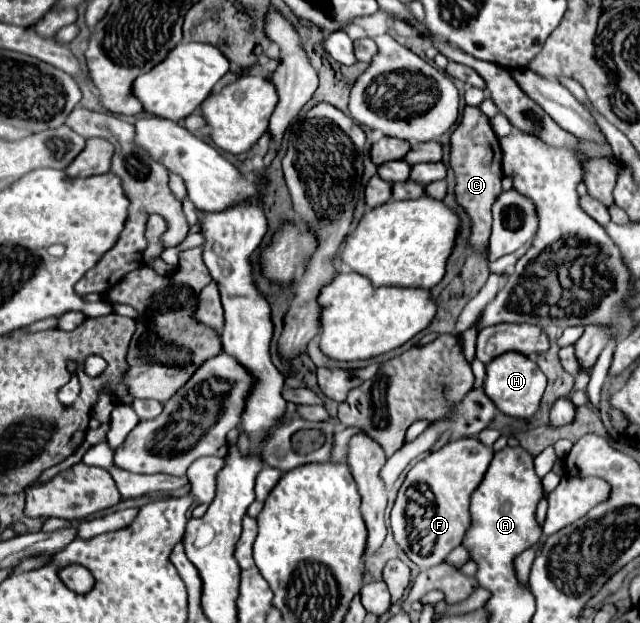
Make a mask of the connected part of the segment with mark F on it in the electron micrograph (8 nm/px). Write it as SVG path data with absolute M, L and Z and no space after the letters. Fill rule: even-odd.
M458 439L446 443L442 449L430 453L426 459L418 461L406 475L398 499L392 507L390 527L394 533L396 545L408 555L412 563L420 569L428 569L440 565L446 555L458 547L470 527L470 497L476 487L482 483L484 473L492 461L494 451L482 445L478 439ZM422 483L422 485L420 485ZM426 487L434 497L426 497ZM406 493L414 495L406 495Z

